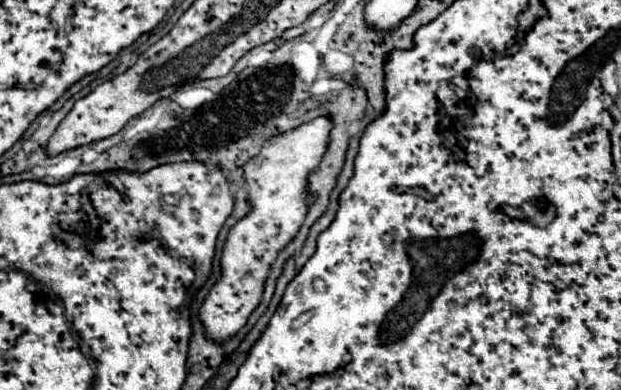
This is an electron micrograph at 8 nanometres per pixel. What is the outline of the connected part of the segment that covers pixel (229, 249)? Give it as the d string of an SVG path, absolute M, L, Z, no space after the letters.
M317 116L293 130L277 134L263 144L263 150L243 166L247 182L247 202L251 210L229 230L221 254L221 276L199 308L199 320L205 336L215 342L233 338L251 312L259 306L265 280L277 254L297 236L311 202L309 174L317 170L327 144L333 122L329 116Z

